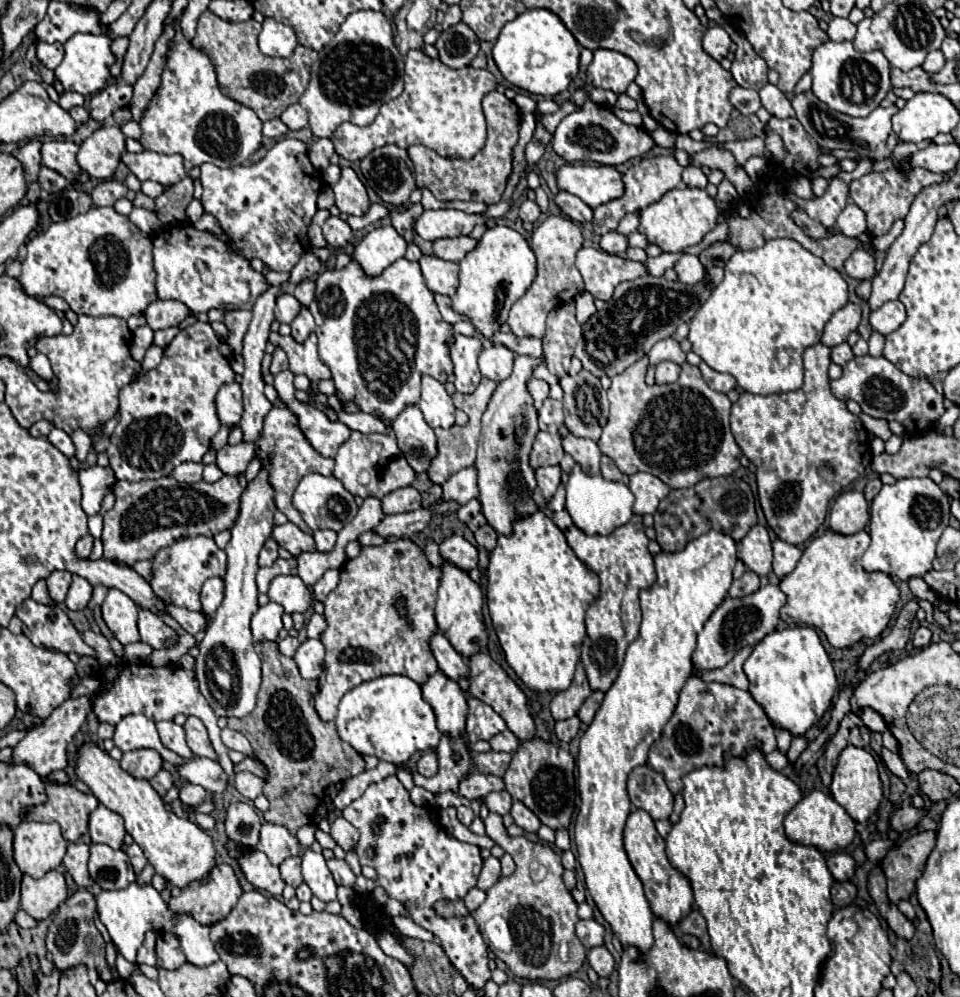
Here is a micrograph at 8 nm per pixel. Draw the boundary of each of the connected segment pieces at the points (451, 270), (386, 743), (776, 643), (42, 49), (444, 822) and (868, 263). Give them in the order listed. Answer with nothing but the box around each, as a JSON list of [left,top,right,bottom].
[[419,256,459,296],[335,676,441,764],[743,626,837,736],[37,42,65,70],[441,807,495,849],[845,248,875,280]]

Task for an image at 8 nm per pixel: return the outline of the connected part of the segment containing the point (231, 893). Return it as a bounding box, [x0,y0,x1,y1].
[169,864,241,924]

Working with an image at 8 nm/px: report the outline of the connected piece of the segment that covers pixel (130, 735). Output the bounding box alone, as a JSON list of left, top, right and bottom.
[113,714,187,764]

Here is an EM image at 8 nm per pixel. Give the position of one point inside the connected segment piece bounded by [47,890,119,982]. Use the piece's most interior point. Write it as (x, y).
(73, 939)

